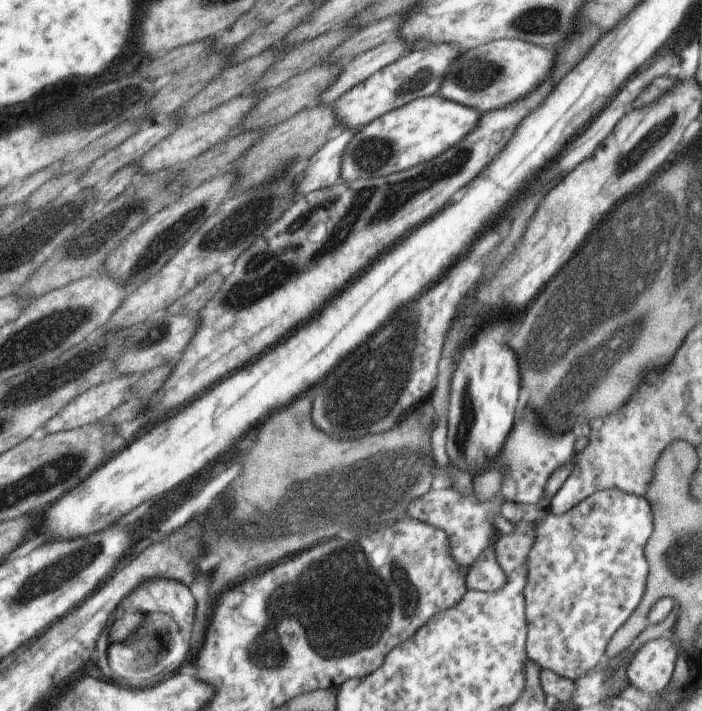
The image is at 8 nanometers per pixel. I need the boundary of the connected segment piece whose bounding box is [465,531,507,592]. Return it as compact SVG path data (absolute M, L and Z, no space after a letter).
M495 532L495 537L491 536L488 545L475 557L475 560L468 568L467 590L493 592L503 588L507 582L507 576L501 570L496 561L494 546L497 539L501 536L500 532Z

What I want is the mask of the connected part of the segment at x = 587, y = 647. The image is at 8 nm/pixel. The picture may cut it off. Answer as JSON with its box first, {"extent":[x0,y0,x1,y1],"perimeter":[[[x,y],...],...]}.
{"extent":[523,490,652,681],"perimeter":[[[602,490],[584,498],[565,514],[546,512],[534,533],[536,540],[528,554],[528,576],[523,588],[527,656],[539,670],[547,669],[574,681],[604,658],[611,638],[643,600],[649,573],[645,549],[652,534],[651,504],[644,496]]]}

